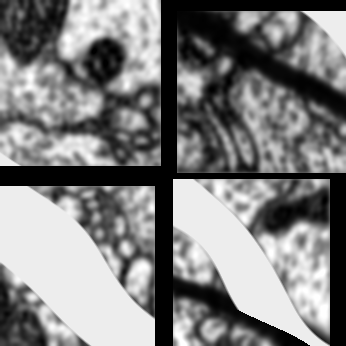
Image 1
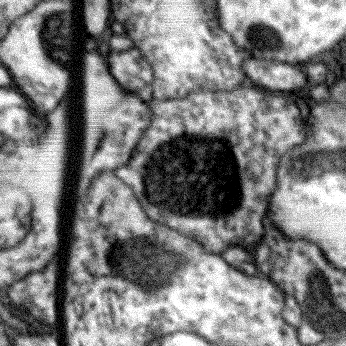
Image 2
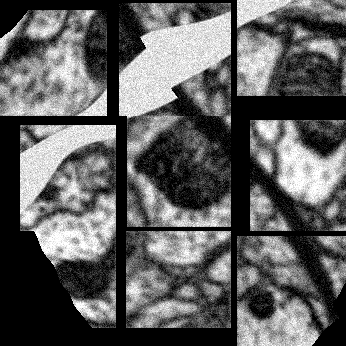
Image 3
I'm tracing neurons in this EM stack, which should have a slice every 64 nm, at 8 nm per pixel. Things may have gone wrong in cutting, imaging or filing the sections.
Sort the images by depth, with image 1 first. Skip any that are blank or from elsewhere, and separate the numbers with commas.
1, 2, 3

